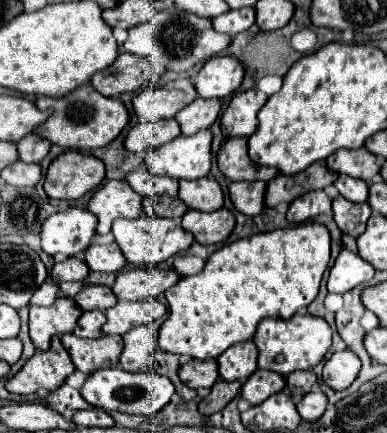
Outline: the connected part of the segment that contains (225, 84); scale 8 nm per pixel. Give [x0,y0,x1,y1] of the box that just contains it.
[194,57,244,99]

